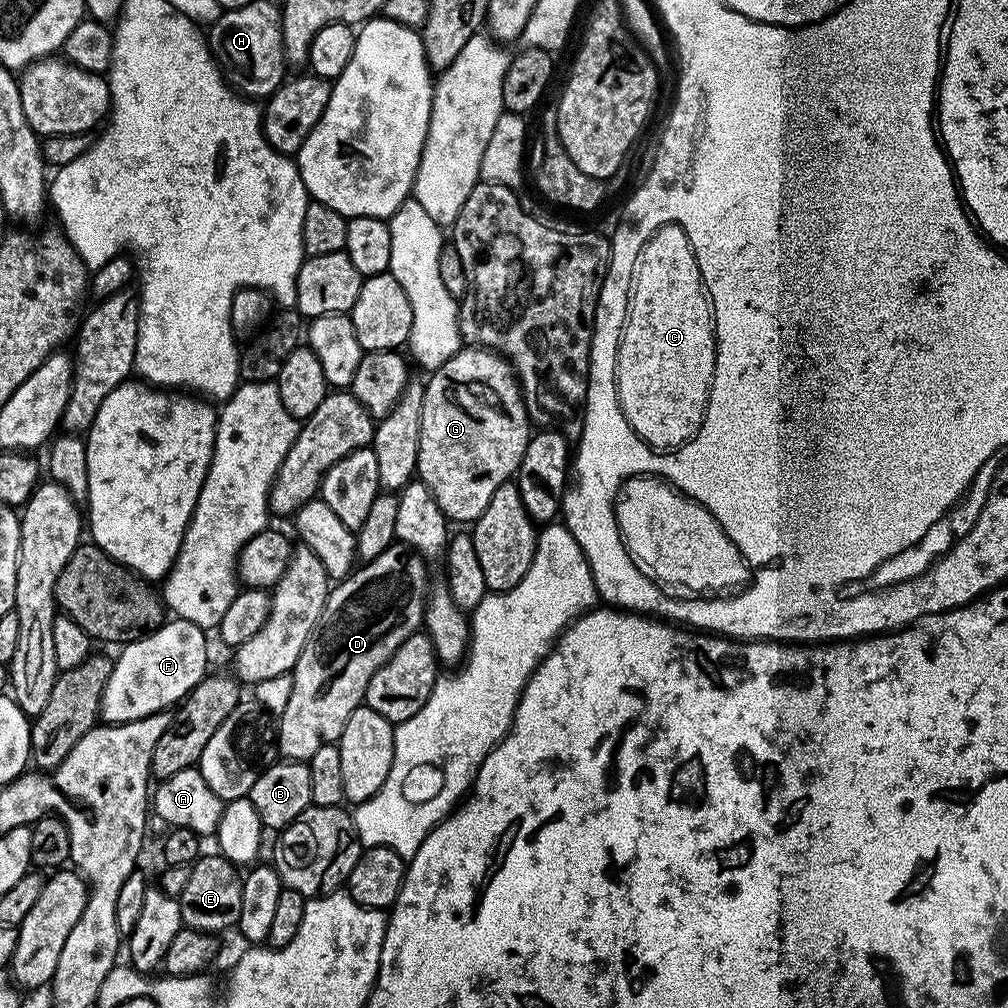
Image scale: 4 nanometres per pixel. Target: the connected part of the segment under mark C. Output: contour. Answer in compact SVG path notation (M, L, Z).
M705 295L700 300L632 300L628 304L628 320L624 324L624 332L620 335L620 349L616 363L616 393L622 410L622 418L632 422L648 440L654 444L676 444L682 438L689 440L700 429L702 418L708 405L708 388L712 384L712 375L716 365L716 326L712 322L712 306Z

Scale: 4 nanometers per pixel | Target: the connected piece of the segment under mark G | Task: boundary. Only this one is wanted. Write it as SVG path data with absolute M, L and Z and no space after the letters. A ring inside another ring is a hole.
M471 346L461 347L460 351L454 354L454 358L450 358L450 362L446 362L441 368L435 369L429 376L432 377L426 380L424 384L416 476L428 487L430 494L434 494L438 506L444 511L444 515L448 517L449 521L468 520L467 522L475 522L482 514L482 510L486 510L486 506L490 506L490 497L494 495L494 490L498 490L498 486L509 483L515 477L516 467L522 462L522 454L528 445L530 421L528 411L524 405L524 395L520 392L520 382L516 379L516 374L513 372L511 364L500 353L487 348L474 348Z

